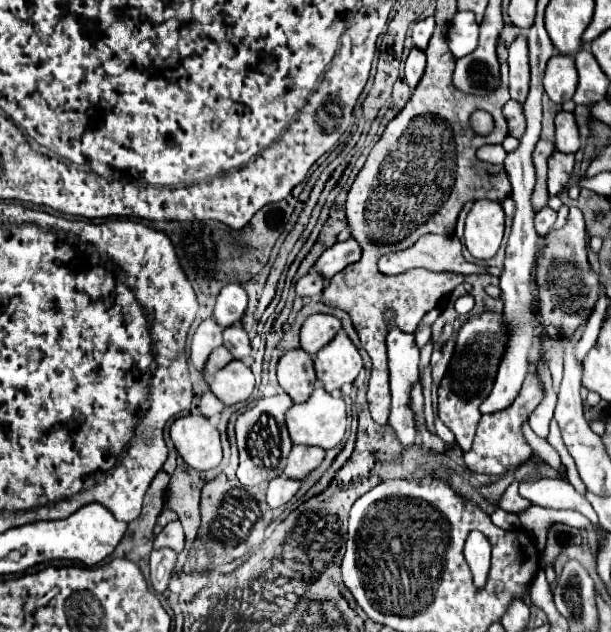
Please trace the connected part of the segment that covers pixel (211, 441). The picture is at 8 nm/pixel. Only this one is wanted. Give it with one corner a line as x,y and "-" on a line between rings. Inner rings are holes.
184,415
170,425
170,439
186,465
208,471
220,465
222,447
218,429
202,415

